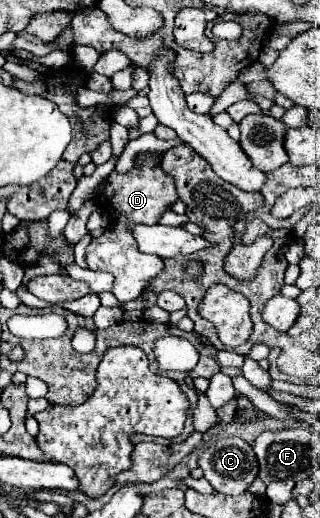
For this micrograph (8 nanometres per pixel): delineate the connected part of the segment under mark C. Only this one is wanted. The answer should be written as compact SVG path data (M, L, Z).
M219 437L213 445L205 447L205 451L199 455L197 465L203 469L205 479L211 483L211 487L217 493L223 495L241 495L247 491L247 487L253 483L257 477L257 457L253 453L253 447L245 443L239 437Z

